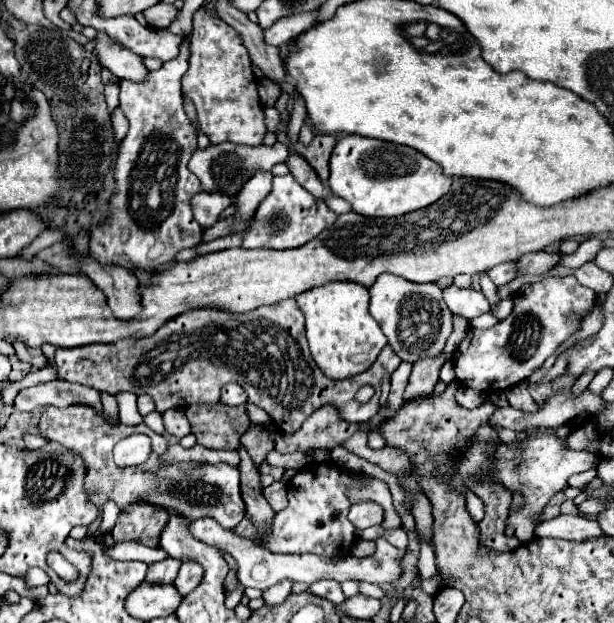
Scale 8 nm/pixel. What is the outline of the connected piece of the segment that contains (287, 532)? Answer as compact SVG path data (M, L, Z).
M332 463L306 465L288 485L290 505L284 511L276 513L276 521L270 535L260 537L256 529L252 529L248 519L244 519L234 531L252 537L256 543L264 545L266 549L272 549L274 553L316 553L324 557L344 557L356 543L354 525L346 519L346 511L350 511L346 487L350 483L352 475Z

